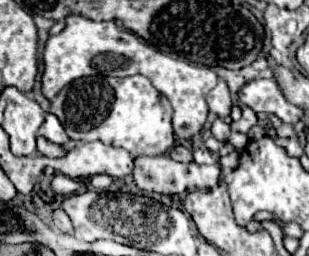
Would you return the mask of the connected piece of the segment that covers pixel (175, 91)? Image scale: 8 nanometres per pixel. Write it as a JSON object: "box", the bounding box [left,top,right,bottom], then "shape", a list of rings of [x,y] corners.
{"box":[43,16,217,140],"shape":[[[67,16],[65,22],[67,28],[61,34],[51,36],[43,52],[45,60],[43,94],[49,100],[57,96],[63,86],[83,76],[95,76],[107,72],[111,76],[143,74],[151,80],[155,90],[171,102],[175,136],[189,140],[191,136],[201,132],[209,114],[209,108],[205,104],[205,94],[217,84],[217,74],[211,68],[199,66],[177,54],[159,52],[151,44],[145,44],[145,40],[141,40],[139,36],[133,36],[133,32],[129,32],[121,22],[115,20],[95,22],[83,16]]]}

